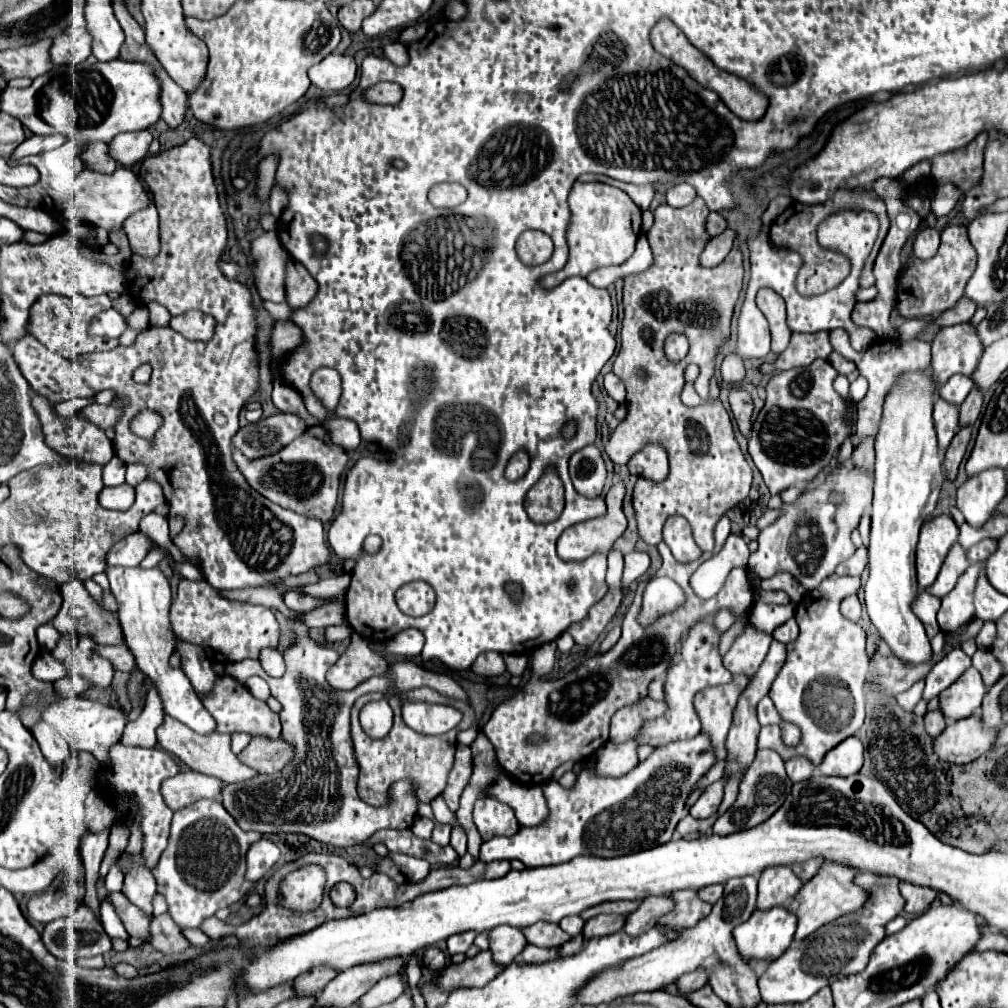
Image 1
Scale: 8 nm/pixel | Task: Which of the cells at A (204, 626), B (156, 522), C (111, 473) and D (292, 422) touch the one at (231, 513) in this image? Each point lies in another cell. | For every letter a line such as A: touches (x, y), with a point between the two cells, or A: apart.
A: touches (211, 585)
B: touches (178, 548)
C: touches (120, 459)
D: touches (232, 438)

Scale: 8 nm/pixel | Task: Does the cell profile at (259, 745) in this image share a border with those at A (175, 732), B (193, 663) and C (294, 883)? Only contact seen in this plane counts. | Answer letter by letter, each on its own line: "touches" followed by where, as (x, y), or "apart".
A: touches (247, 765)
B: apart
C: apart

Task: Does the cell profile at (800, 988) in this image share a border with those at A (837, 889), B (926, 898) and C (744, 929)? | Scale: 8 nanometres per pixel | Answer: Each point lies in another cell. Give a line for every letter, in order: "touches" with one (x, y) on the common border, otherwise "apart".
A: touches (844, 914)
B: touches (901, 894)
C: touches (782, 952)

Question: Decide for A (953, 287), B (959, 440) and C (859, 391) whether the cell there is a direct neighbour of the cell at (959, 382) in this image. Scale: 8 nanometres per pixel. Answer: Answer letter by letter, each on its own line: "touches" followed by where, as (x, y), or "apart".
A: apart
B: apart
C: apart

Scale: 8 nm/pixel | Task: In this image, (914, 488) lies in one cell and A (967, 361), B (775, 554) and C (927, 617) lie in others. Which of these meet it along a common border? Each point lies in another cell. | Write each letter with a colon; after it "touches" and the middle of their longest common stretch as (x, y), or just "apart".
A: touches (932, 379)
B: touches (872, 493)
C: touches (919, 617)

